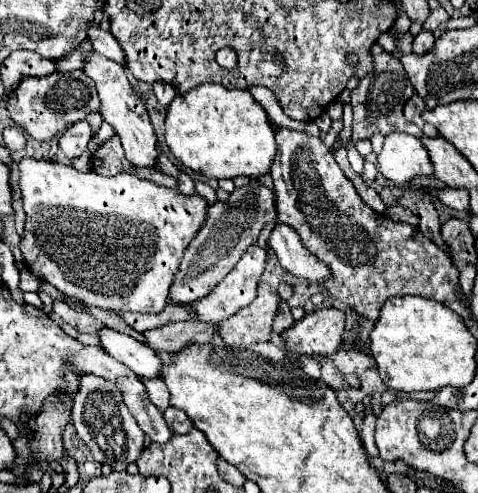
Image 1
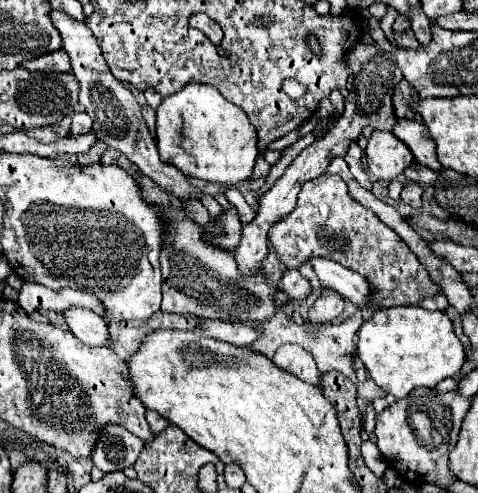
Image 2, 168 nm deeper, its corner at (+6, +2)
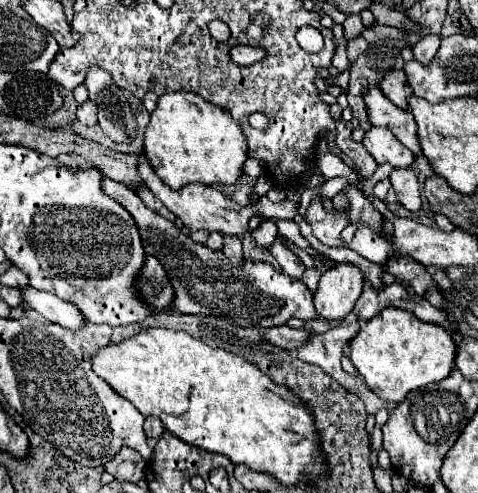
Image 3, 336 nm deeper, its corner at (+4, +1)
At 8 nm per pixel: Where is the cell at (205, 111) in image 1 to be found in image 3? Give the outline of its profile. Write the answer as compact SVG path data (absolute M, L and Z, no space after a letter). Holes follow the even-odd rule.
M191 91L167 93L157 101L151 121L145 131L145 155L159 177L171 187L181 189L187 183L205 185L235 185L243 175L247 155L247 137L241 125L231 117L225 107L207 103L201 95Z

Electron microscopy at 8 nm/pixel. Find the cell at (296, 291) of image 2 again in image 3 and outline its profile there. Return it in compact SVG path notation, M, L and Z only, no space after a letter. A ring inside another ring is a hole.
M305 269L303 277L301 277L301 283L307 285L307 289L311 289L311 293L317 289L317 281L319 281L321 273L317 269Z

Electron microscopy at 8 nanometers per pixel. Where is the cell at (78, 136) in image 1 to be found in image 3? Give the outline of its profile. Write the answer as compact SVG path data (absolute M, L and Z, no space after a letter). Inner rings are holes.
M87 101L77 109L77 119L79 119L79 123L89 125L89 127L97 123L97 109L95 109L93 101Z

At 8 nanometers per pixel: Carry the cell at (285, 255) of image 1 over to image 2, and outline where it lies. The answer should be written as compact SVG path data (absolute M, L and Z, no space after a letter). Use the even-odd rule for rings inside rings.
M311 258L309 262L313 264L313 270L317 272L321 286L337 290L345 300L349 300L359 310L367 308L373 292L371 284L361 274L327 258Z

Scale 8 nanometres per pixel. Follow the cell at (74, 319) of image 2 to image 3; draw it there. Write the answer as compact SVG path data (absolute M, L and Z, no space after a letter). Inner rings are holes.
M31 285L21 287L21 291L23 291L25 303L31 309L35 309L37 313L41 313L47 321L57 323L57 325L61 325L65 329L71 329L71 331L81 331L85 327L87 319L69 301L63 301L63 299L51 295L51 293L31 289Z

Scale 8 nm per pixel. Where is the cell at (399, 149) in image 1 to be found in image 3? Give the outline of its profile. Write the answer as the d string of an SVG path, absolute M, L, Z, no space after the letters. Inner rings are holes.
M371 127L365 133L363 145L379 165L389 163L391 167L401 169L411 167L415 161L415 155L401 141L397 141L397 137L393 137L391 131L383 127Z

